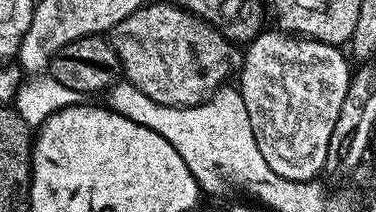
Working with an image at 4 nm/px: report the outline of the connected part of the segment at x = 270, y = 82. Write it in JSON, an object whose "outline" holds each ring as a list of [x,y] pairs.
{"outline":[[[284,31],[276,32],[262,32],[261,36],[256,37],[248,48],[244,50],[243,64],[239,74],[239,82],[241,81],[239,92],[243,103],[247,103],[247,115],[251,115],[251,131],[255,131],[255,139],[259,143],[259,151],[263,151],[263,159],[267,159],[267,167],[271,167],[271,171],[275,171],[275,175],[279,175],[288,181],[308,181],[313,183],[320,178],[317,176],[322,176],[325,173],[327,155],[331,151],[331,135],[335,135],[335,123],[339,123],[339,115],[343,111],[343,103],[349,98],[349,83],[351,80],[351,69],[349,73],[349,65],[351,66],[351,61],[346,54],[346,58],[341,54],[344,52],[336,45],[310,41],[307,37],[290,35]]]}

